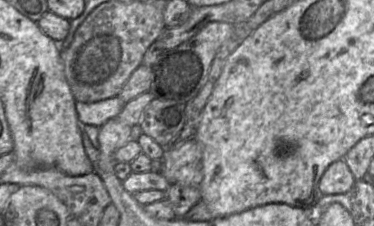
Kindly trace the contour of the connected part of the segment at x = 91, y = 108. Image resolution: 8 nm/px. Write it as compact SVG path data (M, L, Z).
M117 96L94 103L76 101L75 107L78 120L82 125L101 127L112 118L116 118L122 111L125 103Z

